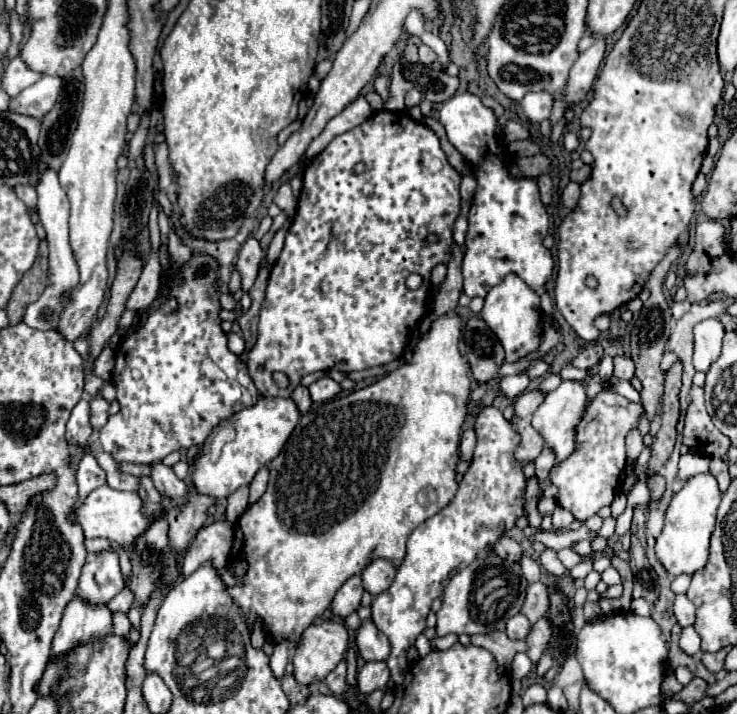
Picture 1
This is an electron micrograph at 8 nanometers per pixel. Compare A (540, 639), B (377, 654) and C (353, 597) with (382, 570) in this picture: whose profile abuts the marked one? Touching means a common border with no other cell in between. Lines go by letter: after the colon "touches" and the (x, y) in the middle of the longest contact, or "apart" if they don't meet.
A: apart
B: apart
C: touches (361, 583)

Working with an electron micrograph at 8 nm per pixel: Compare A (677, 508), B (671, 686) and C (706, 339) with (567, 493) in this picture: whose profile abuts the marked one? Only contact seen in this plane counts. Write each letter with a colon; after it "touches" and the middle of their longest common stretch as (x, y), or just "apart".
A: apart
B: apart
C: apart

